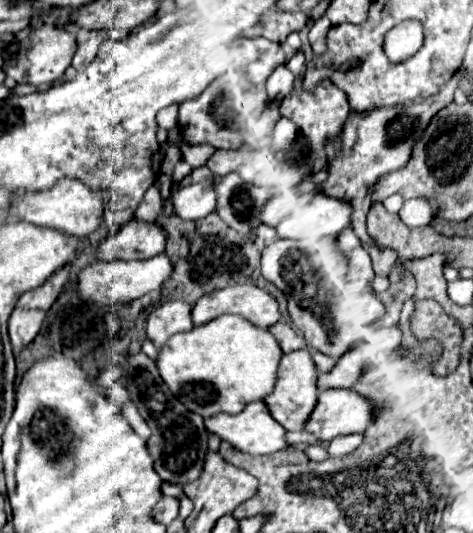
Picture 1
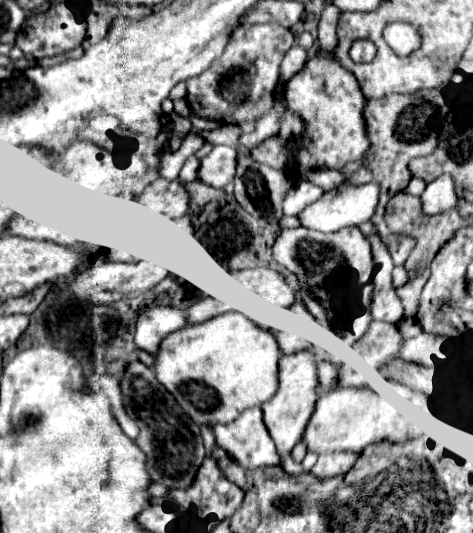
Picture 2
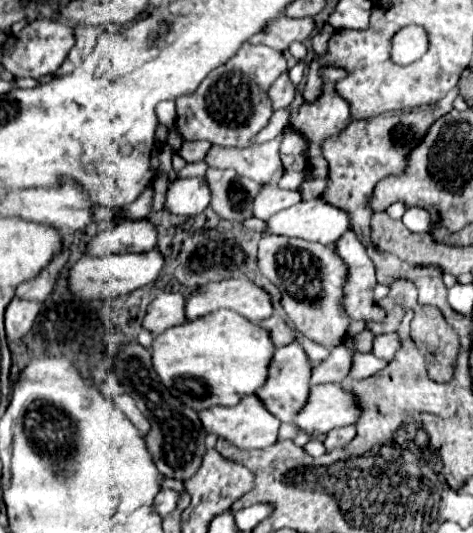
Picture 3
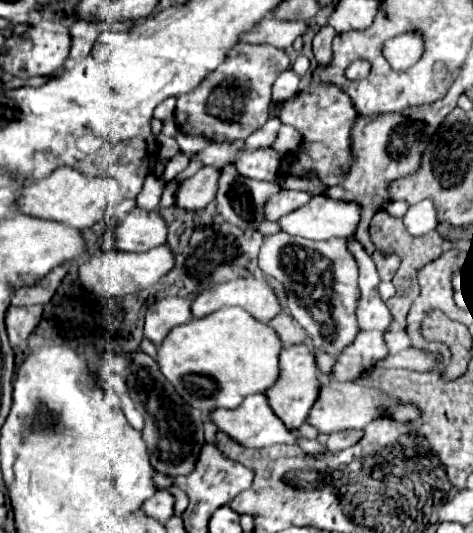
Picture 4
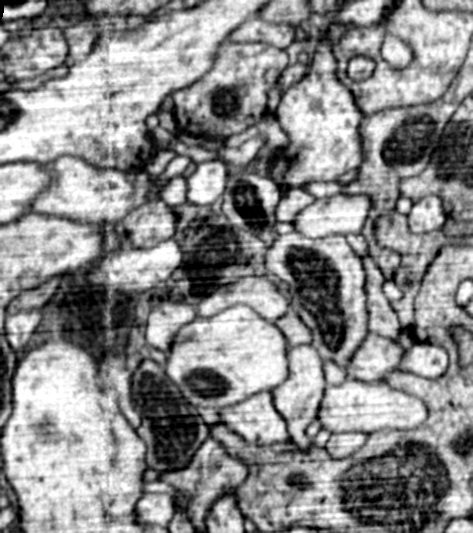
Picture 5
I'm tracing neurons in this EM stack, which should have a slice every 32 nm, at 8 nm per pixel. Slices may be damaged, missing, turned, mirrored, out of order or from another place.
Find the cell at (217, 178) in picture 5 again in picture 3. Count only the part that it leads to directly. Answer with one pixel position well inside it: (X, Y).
(188, 196)

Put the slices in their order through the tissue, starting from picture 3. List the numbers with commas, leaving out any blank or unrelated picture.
3, 1, 4, 2, 5

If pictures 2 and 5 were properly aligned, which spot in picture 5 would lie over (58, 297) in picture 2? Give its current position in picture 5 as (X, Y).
(71, 287)

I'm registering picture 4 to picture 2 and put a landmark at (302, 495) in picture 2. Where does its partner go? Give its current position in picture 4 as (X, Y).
(317, 470)

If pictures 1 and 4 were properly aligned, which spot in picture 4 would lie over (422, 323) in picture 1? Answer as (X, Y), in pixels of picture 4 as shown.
(425, 329)

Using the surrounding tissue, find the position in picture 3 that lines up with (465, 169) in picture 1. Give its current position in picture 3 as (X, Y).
(468, 175)

